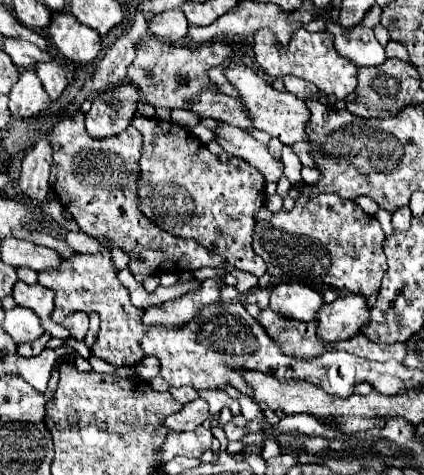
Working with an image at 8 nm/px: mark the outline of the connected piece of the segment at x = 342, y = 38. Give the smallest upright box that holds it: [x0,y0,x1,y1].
[326,19,386,67]

